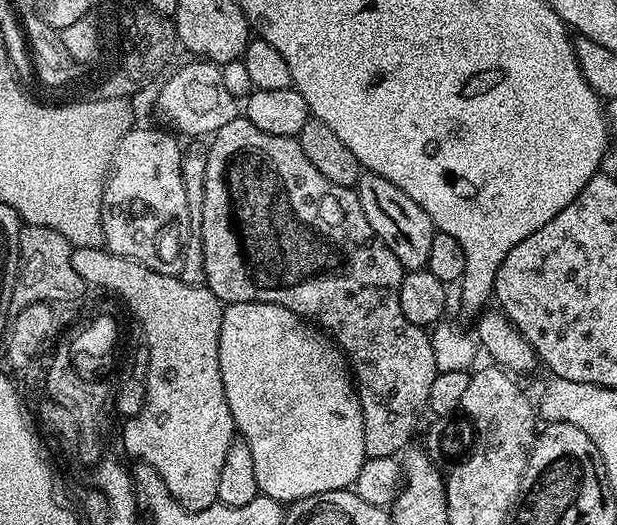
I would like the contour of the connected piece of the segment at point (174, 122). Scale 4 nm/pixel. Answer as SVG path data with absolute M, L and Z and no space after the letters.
M202 60L191 62L187 69L179 67L160 88L153 106L154 121L164 129L185 134L187 138L205 138L238 119L239 102L224 85L218 65Z

